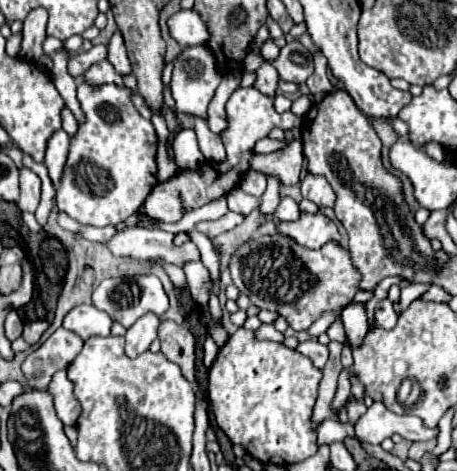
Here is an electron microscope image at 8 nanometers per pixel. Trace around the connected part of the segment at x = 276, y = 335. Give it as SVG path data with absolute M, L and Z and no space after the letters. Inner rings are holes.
M260 325L260 329L256 331L258 339L270 339L270 341L282 341L284 335L280 335L280 331L276 331L272 325Z

